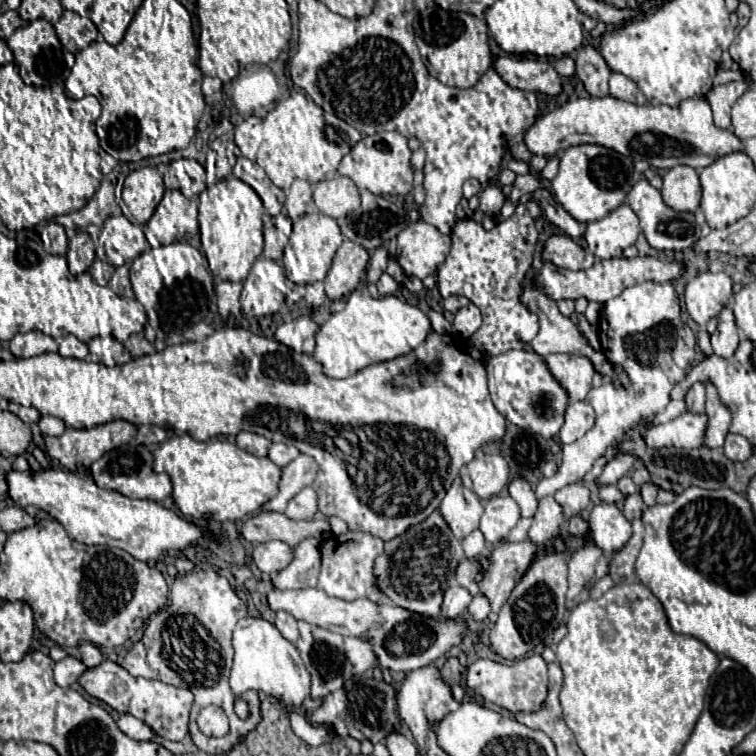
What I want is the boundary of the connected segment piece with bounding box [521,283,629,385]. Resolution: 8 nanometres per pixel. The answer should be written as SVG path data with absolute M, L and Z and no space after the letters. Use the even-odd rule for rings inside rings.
M529 283L527 287L525 287L525 291L523 291L523 303L529 307L529 311L533 311L537 317L539 317L539 325L541 325L541 329L539 329L539 333L537 333L537 337L531 341L531 347L533 347L533 351L537 353L537 355L541 355L541 357L545 357L545 355L549 355L549 353L571 353L571 355L585 355L591 363L593 363L593 367L595 367L595 371L597 373L601 373L607 381L611 381L611 383L617 383L617 385L627 385L627 375L625 375L625 371L621 371L621 367L617 367L617 365L613 365L613 363L609 363L607 361L607 357L601 353L601 351L595 351L591 345L589 345L589 341L583 337L583 333L579 331L579 327L571 321L571 317L565 317L565 315L561 315L561 311L559 311L559 307L557 307L557 301L553 301L553 299L549 299L535 283Z

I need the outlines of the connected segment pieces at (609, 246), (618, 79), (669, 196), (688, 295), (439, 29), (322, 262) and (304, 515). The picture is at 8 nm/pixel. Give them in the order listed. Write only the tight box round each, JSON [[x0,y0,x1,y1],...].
[[585,203,641,259],[609,71,647,105],[661,165,701,213],[685,273,733,327],[413,7,493,87],[283,213,349,285],[285,487,317,519]]

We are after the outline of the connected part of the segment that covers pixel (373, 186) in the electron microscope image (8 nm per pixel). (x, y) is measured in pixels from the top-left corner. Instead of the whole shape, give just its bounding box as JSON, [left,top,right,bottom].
[339,131,413,195]

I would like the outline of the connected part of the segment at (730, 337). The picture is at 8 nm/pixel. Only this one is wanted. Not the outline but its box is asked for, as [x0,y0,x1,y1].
[711,321,739,357]

